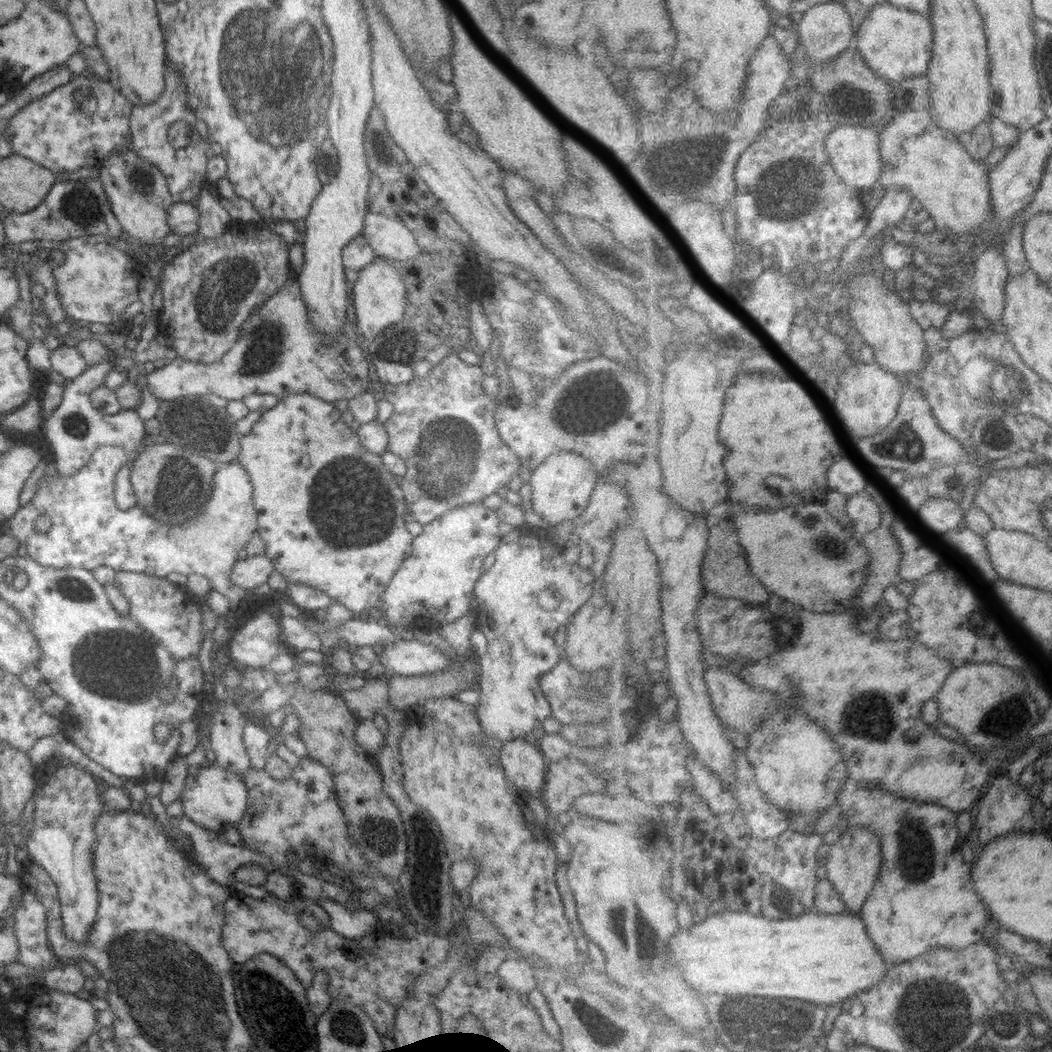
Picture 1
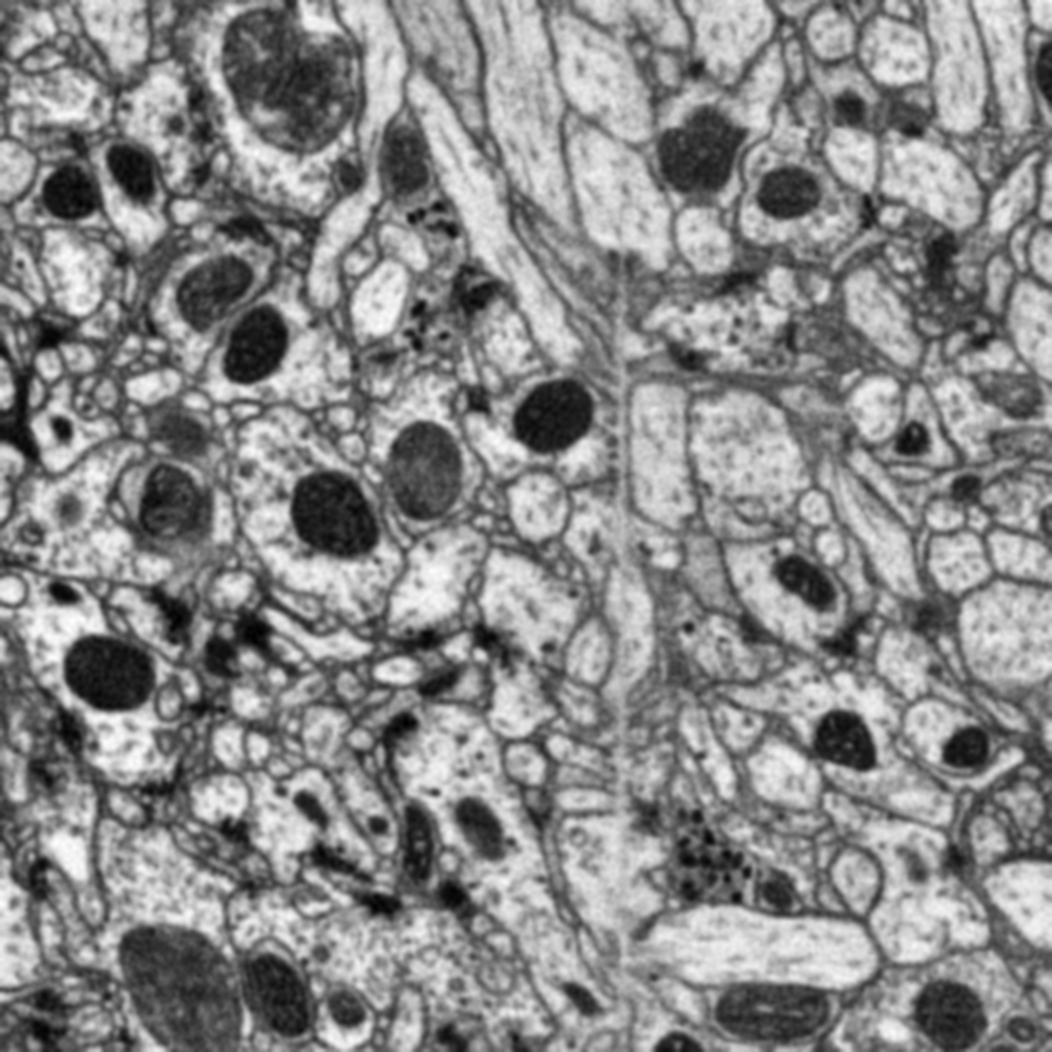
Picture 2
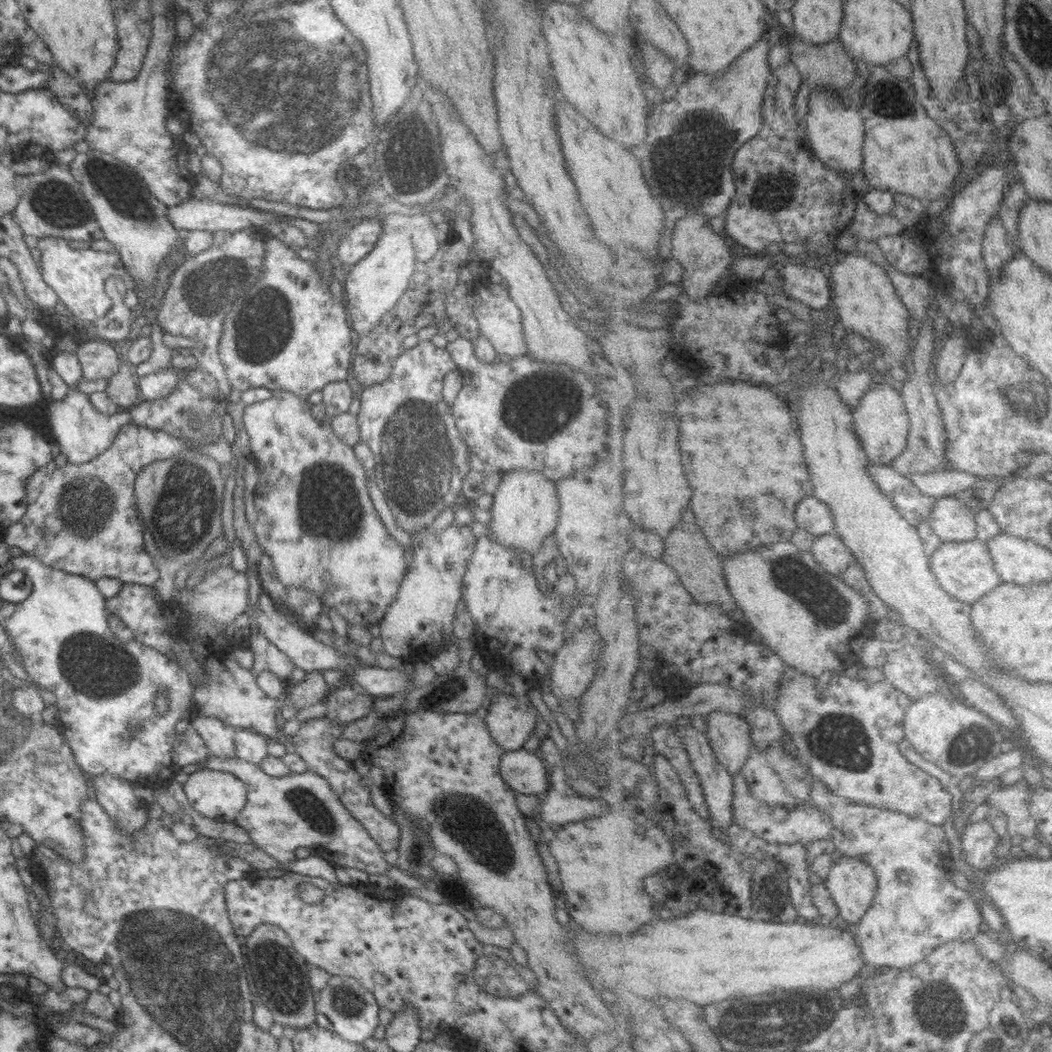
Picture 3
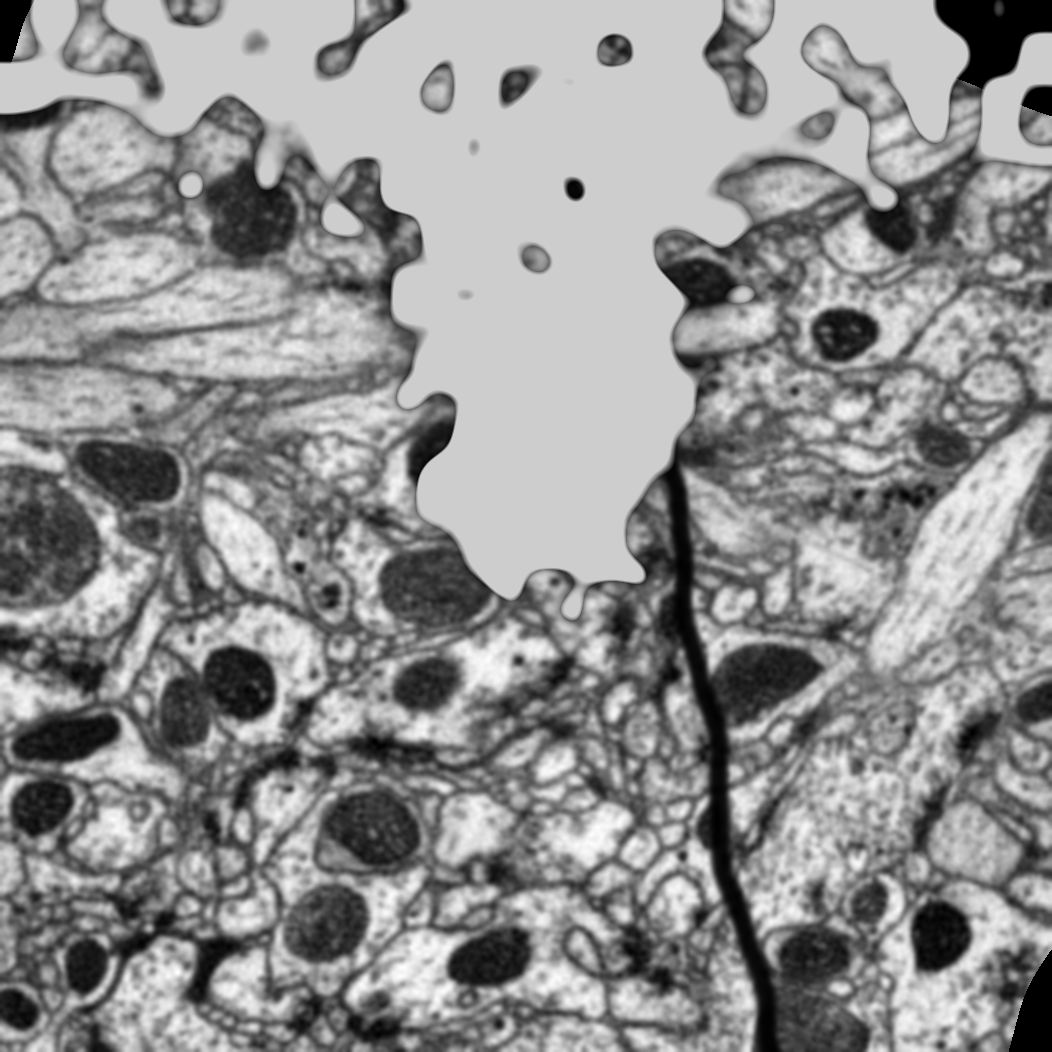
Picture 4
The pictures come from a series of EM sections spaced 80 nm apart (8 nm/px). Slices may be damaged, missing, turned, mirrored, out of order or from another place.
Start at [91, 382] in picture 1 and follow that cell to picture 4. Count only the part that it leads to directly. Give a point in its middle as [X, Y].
[256, 913]

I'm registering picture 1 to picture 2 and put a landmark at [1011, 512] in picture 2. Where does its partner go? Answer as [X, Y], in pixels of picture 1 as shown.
[1004, 506]

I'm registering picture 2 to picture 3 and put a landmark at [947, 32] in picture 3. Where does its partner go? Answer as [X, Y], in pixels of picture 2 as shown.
[962, 60]

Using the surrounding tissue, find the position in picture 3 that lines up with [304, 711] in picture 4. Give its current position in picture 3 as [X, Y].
[268, 391]

